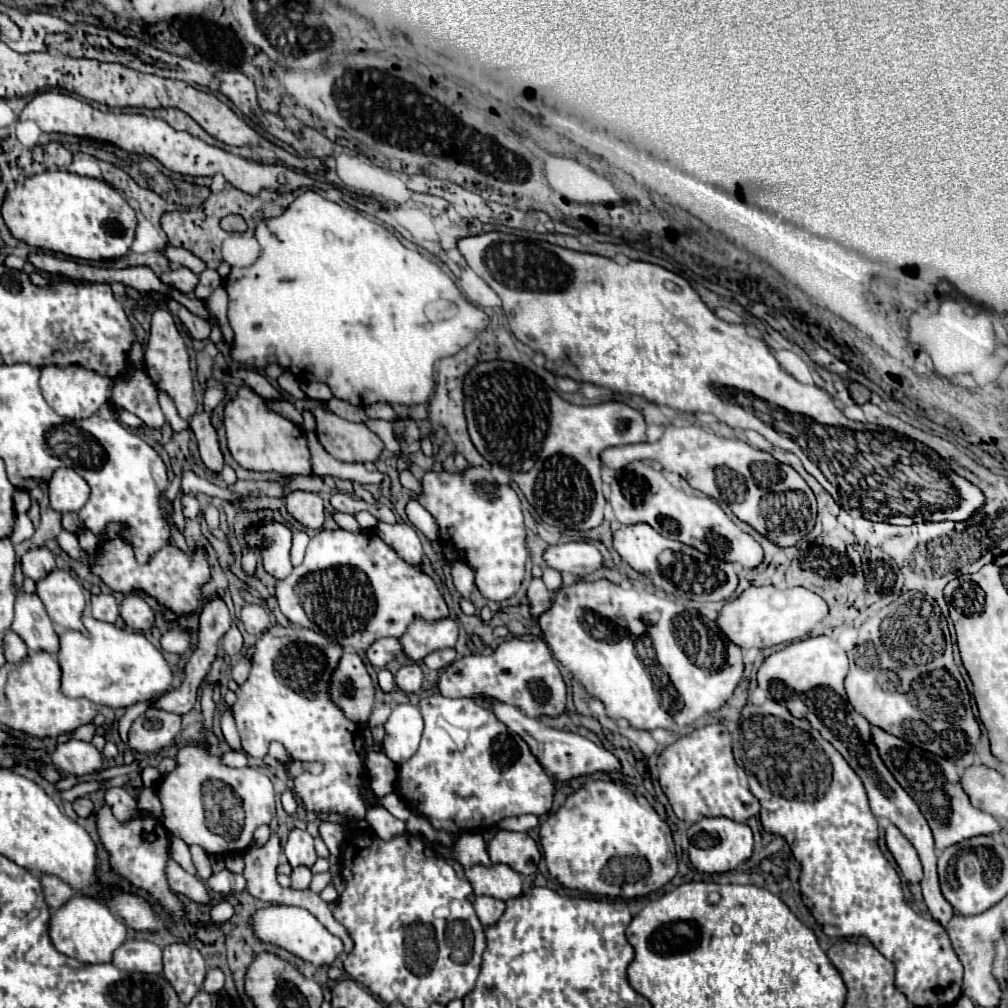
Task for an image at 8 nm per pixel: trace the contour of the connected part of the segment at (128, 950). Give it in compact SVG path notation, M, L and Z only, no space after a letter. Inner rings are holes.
M130 939L114 951L112 965L124 971L162 973L162 949L150 941Z

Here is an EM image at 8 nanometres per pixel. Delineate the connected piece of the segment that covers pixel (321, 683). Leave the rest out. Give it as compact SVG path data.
M294 629L294 631L288 633L288 635L270 635L270 631L266 631L266 633L256 641L254 649L256 649L256 651L254 651L254 655L252 655L250 677L246 679L246 683L244 683L242 687L238 687L238 691L236 691L238 701L232 705L232 715L234 715L236 727L238 727L238 733L240 733L240 739L242 739L242 749L244 749L250 757L262 759L262 757L268 753L268 745L270 745L272 741L280 741L280 743L288 749L288 753L292 755L292 759L296 759L296 761L320 761L320 763L324 765L324 771L322 771L320 775L302 773L300 777L294 779L294 793L302 799L304 807L310 809L310 811L336 811L336 813L348 815L348 817L352 817L352 819L364 819L366 801L362 799L362 793L364 793L364 789L368 787L366 767L362 767L362 761L364 761L364 755L366 755L366 751L364 751L364 737L358 735L358 725L352 723L352 721L348 721L348 719L342 715L342 711L328 699L328 693L326 693L326 691L328 691L330 675L332 675L332 671L334 671L334 667L336 667L340 655L342 655L342 647L338 647L338 643L334 643L334 641L328 641L324 635L320 635L320 633L316 633L316 631L310 631L310 629Z

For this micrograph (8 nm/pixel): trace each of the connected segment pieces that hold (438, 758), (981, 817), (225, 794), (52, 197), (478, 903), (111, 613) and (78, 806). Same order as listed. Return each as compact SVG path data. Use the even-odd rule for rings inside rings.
M440 693L424 697L420 701L420 709L424 717L424 735L420 747L406 763L400 765L400 773L398 773L398 787L400 787L398 795L402 797L402 801L410 811L418 811L426 815L434 829L446 831L450 835L490 829L494 823L506 817L516 817L524 813L532 813L540 817L550 811L552 795L554 795L552 779L538 765L528 745L518 735L512 735L510 729L490 709L476 705L472 699L450 699ZM446 717L470 717L470 735L468 733L460 735L462 745L458 745L448 735L448 731L440 727L440 721L446 721Z
M872 727L872 739L874 739L874 745L878 747L878 753L882 755L882 761L886 763L888 771L906 789L906 793L920 805L920 811L926 817L926 821L934 833L938 853L942 853L946 847L960 843L964 839L970 839L976 835L990 835L1000 829L998 821L990 813L978 811L976 807L970 805L966 793L960 787L960 775L952 761L936 757L928 751L922 751L920 747L914 747L914 745L902 741L902 739L882 731L880 727Z
M186 745L176 753L176 767L158 785L162 825L186 845L198 845L208 855L242 853L252 845L256 827L274 817L272 781L252 767L228 767L204 745Z
M48 171L42 175L28 177L22 185L16 185L6 193L2 203L2 217L10 233L28 243L30 247L64 253L66 257L86 259L86 261L102 261L102 259L120 259L128 253L134 241L136 215L124 197L120 197L106 181L78 177L66 171Z
M476 897L474 909L476 909L476 915L482 921L482 925L488 927L488 925L498 921L498 917L506 909L506 903L500 899L494 899L494 897Z
M92 595L92 617L98 621L106 621L106 623L116 623L118 619L118 603L112 595Z
M78 797L72 805L74 805L74 811L78 813L78 817L88 817L92 813L92 809L94 809L94 805L92 805L92 801L88 797Z

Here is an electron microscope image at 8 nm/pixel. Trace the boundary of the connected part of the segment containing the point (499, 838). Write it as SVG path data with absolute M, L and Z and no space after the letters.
M498 831L488 845L488 855L492 863L504 863L524 877L538 871L542 857L536 841L528 833L514 831Z

